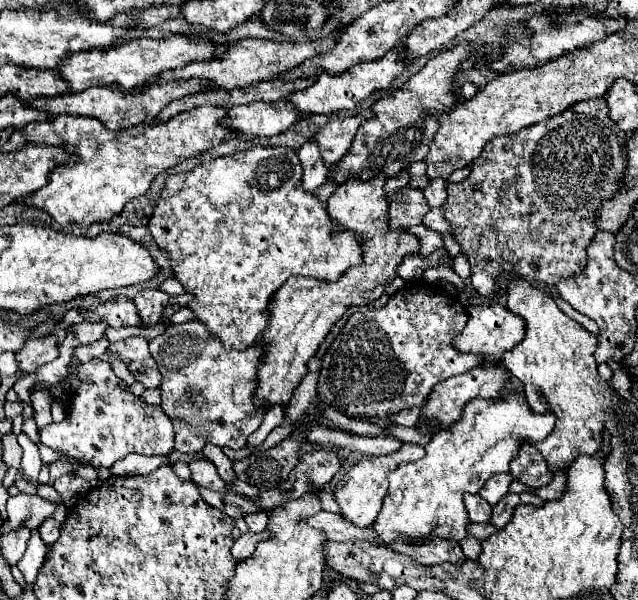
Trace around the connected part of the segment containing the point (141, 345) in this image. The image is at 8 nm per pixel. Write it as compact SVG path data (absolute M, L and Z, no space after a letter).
M126 338L108 346L108 352L118 354L122 360L146 360L148 340L146 338Z

